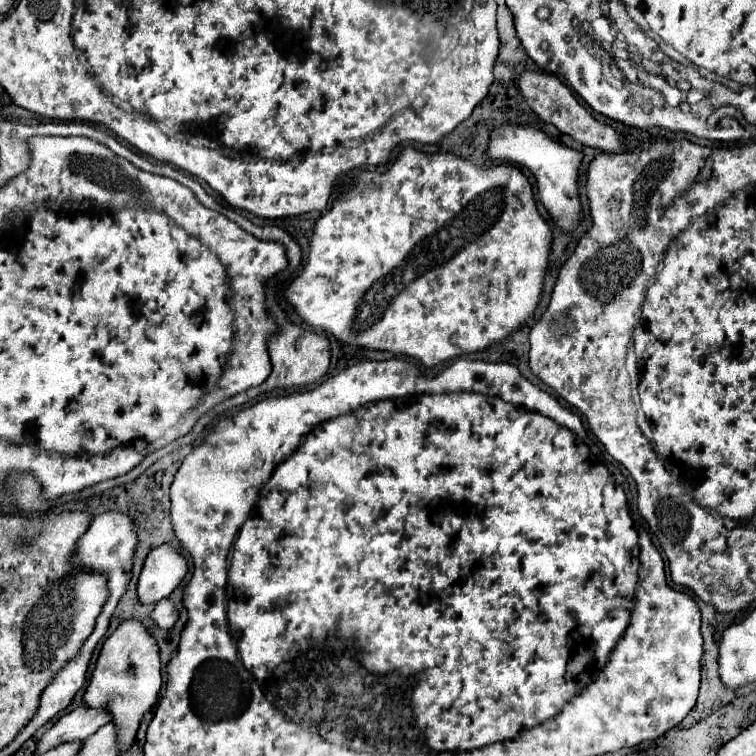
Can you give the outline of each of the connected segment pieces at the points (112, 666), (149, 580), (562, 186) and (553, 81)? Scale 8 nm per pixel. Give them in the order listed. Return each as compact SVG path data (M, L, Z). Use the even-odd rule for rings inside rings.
M126 619L118 629L104 641L96 667L92 671L90 685L84 693L84 703L88 707L108 707L112 711L112 721L120 727L120 747L122 751L134 741L142 719L152 711L160 699L162 689L162 669L160 669L160 649L154 635L138 619Z
M164 543L152 549L144 561L138 579L138 599L140 603L158 603L168 597L188 573L186 557L172 545Z
M504 125L492 133L490 145L488 145L488 157L492 159L506 159L516 165L528 167L538 183L538 197L542 205L548 209L548 213L554 217L560 229L568 231L580 221L580 199L578 199L578 165L582 161L582 153L568 149L560 145L558 141L550 139L542 131L534 127L522 127L522 125Z
M524 71L520 75L520 91L526 99L526 103L530 105L530 109L546 123L552 123L554 127L558 127L560 133L566 133L570 135L572 139L576 139L578 143L582 145L588 145L588 147L594 147L594 149L602 149L602 151L618 151L622 149L622 139L620 135L604 125L604 123L598 123L578 101L576 97L572 95L572 91L560 83L560 79L556 75L550 75L550 73L540 73L540 71Z

